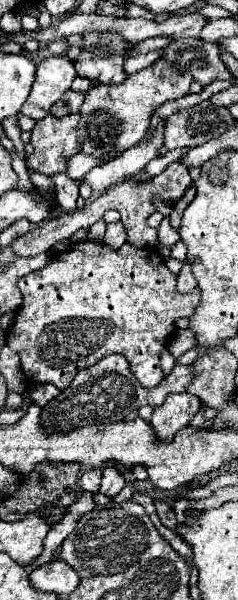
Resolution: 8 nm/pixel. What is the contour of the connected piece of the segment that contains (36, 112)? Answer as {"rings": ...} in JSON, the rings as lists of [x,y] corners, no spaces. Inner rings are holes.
{"rings":[[[52,55],[38,63],[36,83],[20,113],[30,119],[44,119],[50,107],[70,89],[74,81],[74,63],[66,55]]]}

